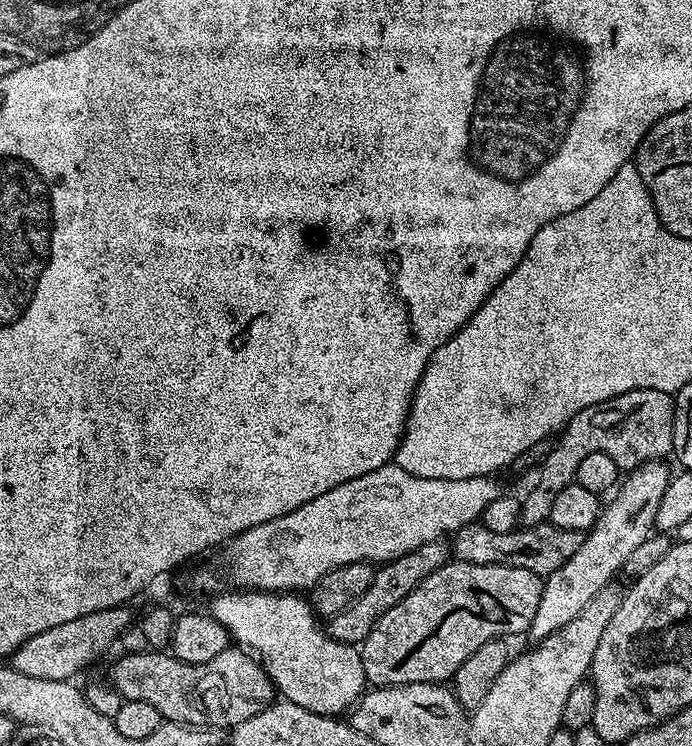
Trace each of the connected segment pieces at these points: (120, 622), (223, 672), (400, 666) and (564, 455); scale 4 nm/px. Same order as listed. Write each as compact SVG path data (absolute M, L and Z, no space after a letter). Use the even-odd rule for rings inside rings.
M127 607L107 608L94 614L82 614L74 622L62 622L62 626L50 626L42 634L34 634L10 657L10 666L18 674L30 674L30 678L50 678L51 680L72 680L83 668L88 668L108 647L115 645L121 633L128 630L134 616Z
M239 646L224 648L222 654L218 654L218 658L210 658L210 662L201 664L187 664L164 650L127 653L121 656L121 660L112 668L110 679L110 684L120 695L120 699L150 702L150 706L155 706L164 715L165 721L173 724L186 724L197 730L231 730L254 718L254 714L258 714L274 700L272 679L266 674L259 660Z
M456 560L441 566L422 586L418 586L398 606L386 610L359 645L358 651L364 667L364 679L372 686L393 684L439 684L451 681L458 666L491 640L524 636L534 622L538 602L542 598L544 580L528 568L515 568L505 564L471 564Z
M630 390L615 396L604 404L582 410L575 416L564 431L559 433L558 442L552 452L538 465L540 477L536 485L525 494L520 504L520 520L525 525L543 524L548 520L561 490L566 490L576 479L578 465L582 458L595 452L610 454L621 470L640 468L651 460L663 461L664 455L672 452L674 434L674 410L676 402L673 393L662 390Z

